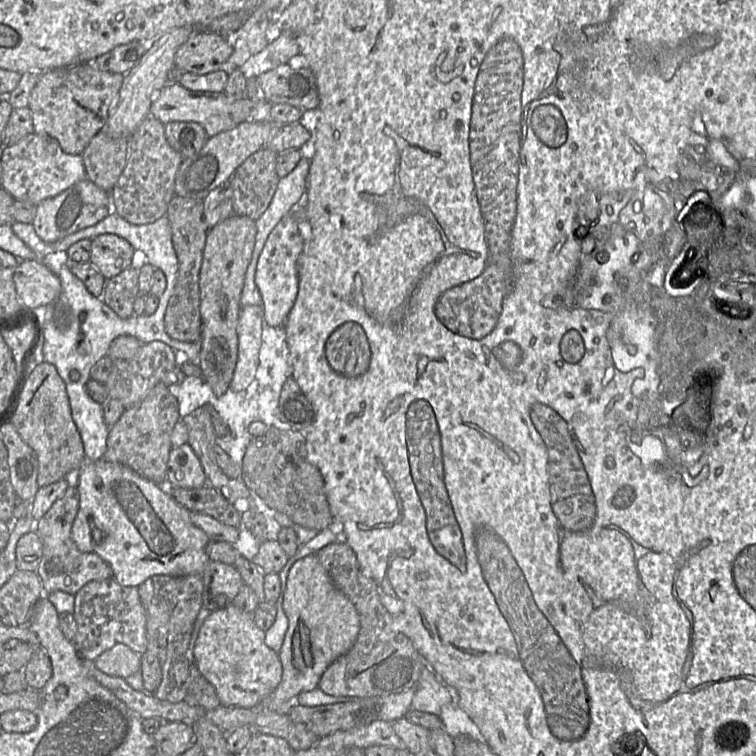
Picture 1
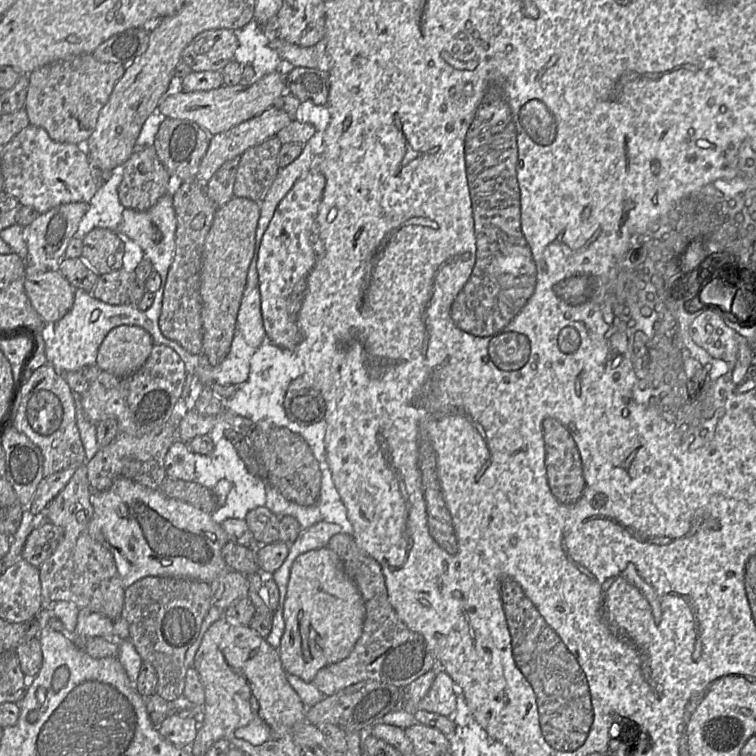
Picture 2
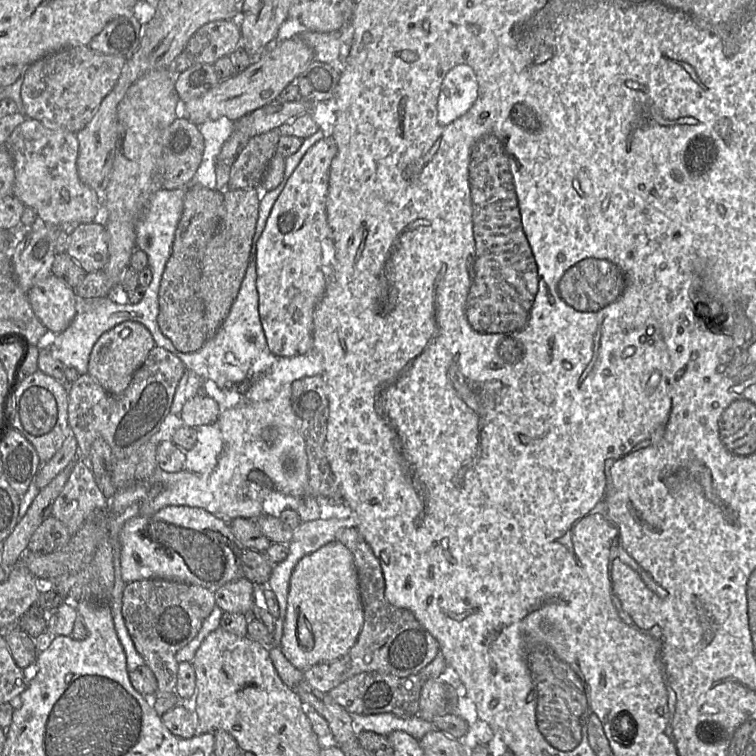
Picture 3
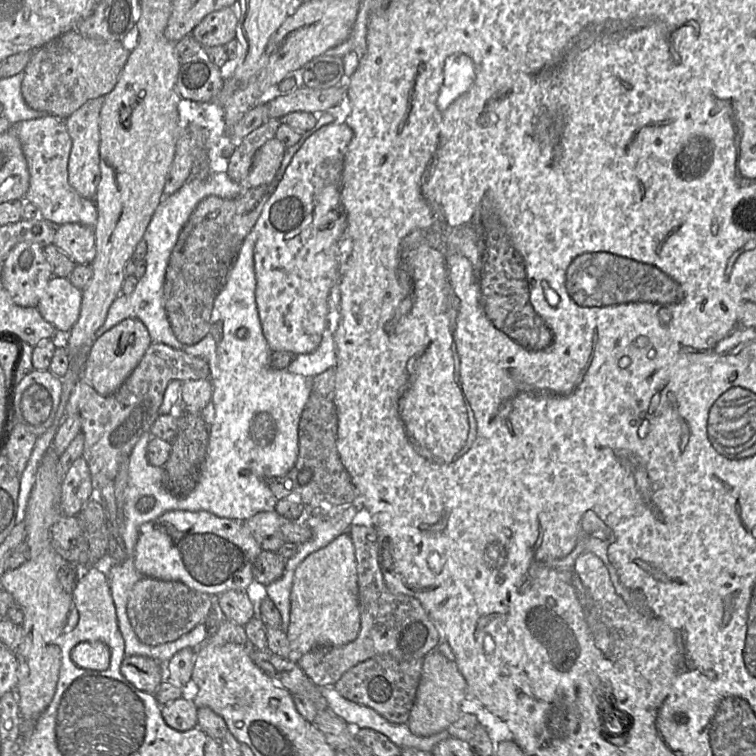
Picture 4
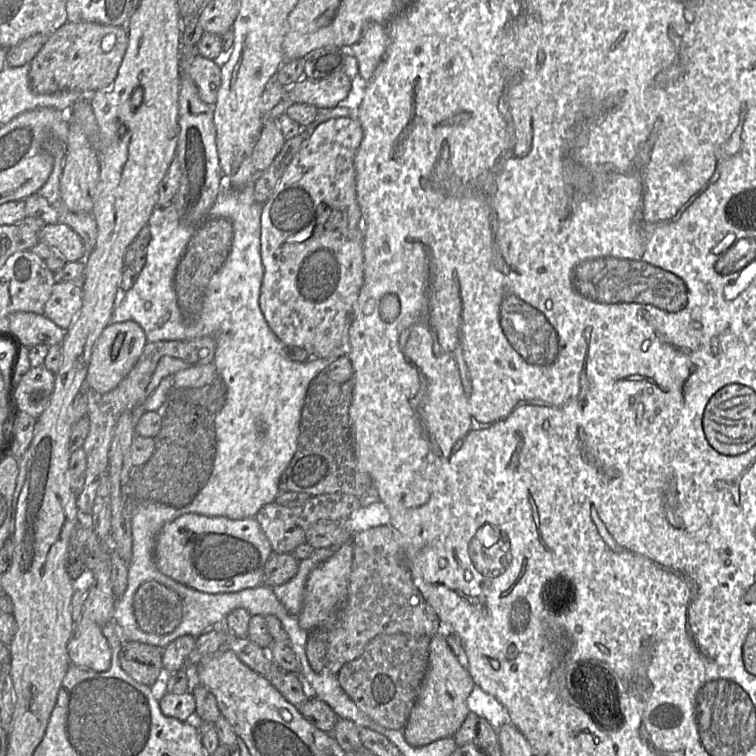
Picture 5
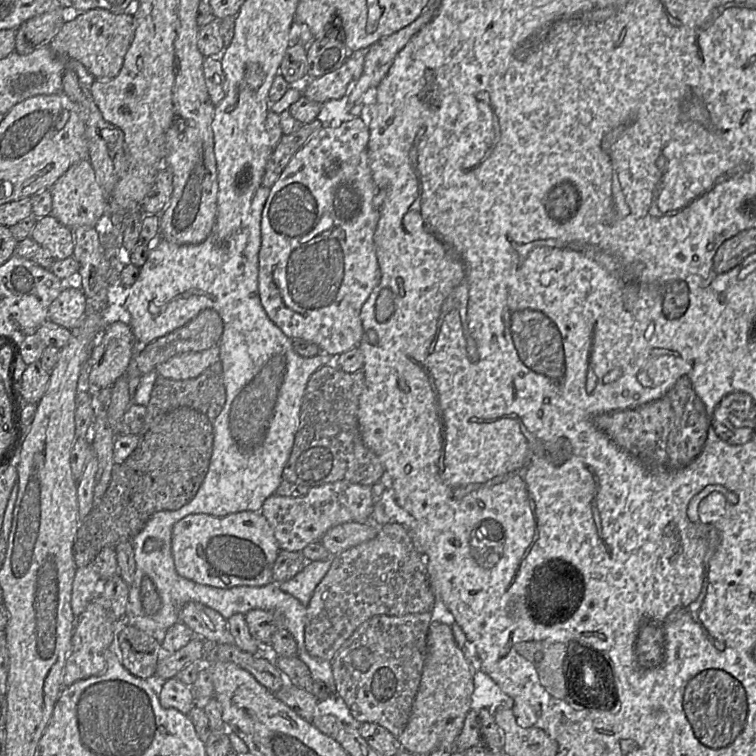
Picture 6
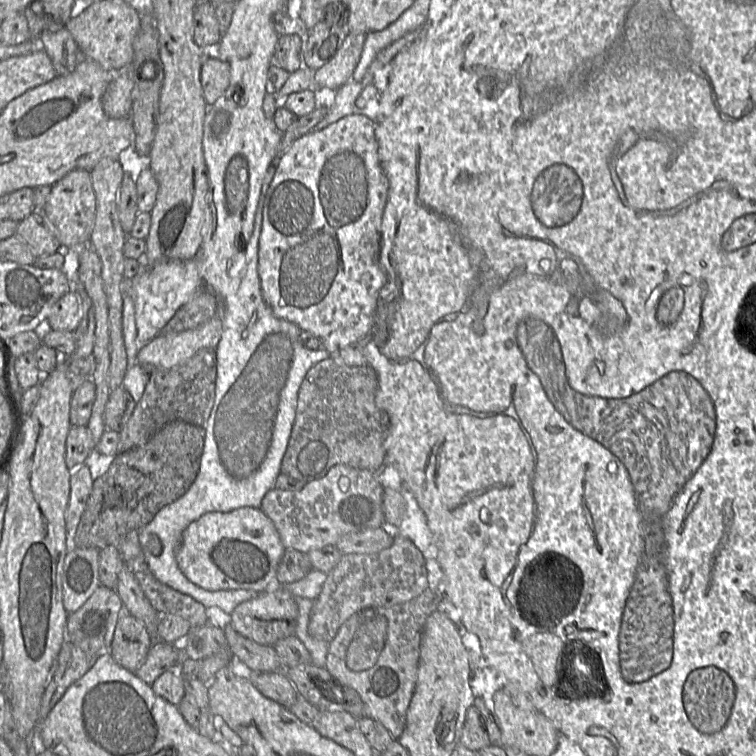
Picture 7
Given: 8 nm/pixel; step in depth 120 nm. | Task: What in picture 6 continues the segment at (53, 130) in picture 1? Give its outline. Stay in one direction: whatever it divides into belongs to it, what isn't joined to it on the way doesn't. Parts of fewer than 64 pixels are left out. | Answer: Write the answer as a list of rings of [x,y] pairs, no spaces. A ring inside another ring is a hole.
[[[94,8],[79,12],[76,17],[65,22],[49,47],[54,54],[66,61],[80,62],[95,80],[109,80],[119,74],[133,40],[134,30],[133,15]]]

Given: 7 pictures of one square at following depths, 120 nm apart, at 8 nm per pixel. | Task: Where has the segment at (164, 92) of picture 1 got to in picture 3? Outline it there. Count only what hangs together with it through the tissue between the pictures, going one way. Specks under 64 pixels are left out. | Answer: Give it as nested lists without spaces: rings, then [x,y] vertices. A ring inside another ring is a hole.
[[[299,37],[275,42],[266,51],[253,57],[251,65],[215,88],[194,99],[183,101],[185,118],[199,126],[221,117],[237,122],[255,110],[279,99],[280,93],[314,61],[313,50]]]

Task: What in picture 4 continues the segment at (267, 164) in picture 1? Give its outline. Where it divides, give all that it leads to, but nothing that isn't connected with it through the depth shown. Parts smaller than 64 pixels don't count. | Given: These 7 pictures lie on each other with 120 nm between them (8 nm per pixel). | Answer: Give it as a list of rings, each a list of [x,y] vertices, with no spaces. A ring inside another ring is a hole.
[[[270,118],[265,124],[248,134],[240,143],[237,143],[226,171],[232,180],[241,184],[246,183],[256,152],[268,140],[276,137],[281,124],[283,124],[282,120]]]

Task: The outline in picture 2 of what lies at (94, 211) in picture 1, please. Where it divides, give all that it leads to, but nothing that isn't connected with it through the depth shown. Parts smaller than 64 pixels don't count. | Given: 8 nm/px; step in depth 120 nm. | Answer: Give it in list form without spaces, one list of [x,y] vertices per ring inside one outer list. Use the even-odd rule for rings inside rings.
[[[85,202],[61,204],[39,214],[29,226],[23,228],[23,238],[27,244],[26,267],[41,271],[58,271],[58,263],[63,259],[66,247],[88,208],[89,204]]]

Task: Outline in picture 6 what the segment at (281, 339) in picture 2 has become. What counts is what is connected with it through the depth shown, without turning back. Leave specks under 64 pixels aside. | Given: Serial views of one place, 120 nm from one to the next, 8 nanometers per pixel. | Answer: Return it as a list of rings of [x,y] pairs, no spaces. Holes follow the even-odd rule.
[[[353,118],[340,126],[322,127],[290,160],[281,176],[270,189],[261,220],[260,300],[270,320],[291,340],[304,339],[316,344],[320,352],[333,358],[357,347],[363,336],[360,311],[362,305],[380,280],[374,233],[379,220],[380,194],[373,179],[368,160],[369,128],[365,118]]]

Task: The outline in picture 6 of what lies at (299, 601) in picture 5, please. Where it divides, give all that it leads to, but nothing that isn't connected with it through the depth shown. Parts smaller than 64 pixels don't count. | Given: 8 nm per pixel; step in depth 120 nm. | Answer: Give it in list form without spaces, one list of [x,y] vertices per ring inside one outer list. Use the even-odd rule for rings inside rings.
[[[332,557],[321,561],[307,561],[302,571],[292,579],[276,583],[280,590],[298,599],[302,605],[308,606],[314,590],[328,572]]]

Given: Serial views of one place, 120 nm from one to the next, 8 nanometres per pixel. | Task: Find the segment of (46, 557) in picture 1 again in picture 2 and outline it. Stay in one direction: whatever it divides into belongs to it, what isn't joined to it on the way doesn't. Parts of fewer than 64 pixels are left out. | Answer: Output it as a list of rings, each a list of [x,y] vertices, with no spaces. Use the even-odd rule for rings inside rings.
[[[84,463],[77,467],[68,484],[43,513],[45,520],[63,529],[64,536],[54,553],[38,568],[42,597],[47,605],[57,601],[71,601],[80,609],[88,609],[117,620],[122,616],[125,588],[112,553],[89,534],[89,522],[93,516],[90,502],[92,491]]]

